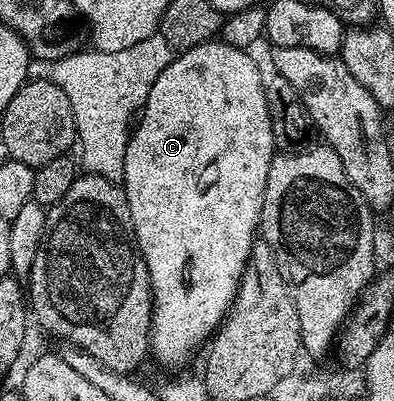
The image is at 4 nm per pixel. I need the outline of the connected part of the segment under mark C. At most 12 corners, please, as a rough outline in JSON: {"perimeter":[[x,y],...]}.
{"perimeter":[[219,40],[156,76],[124,156],[150,350],[221,326],[276,147]]}

